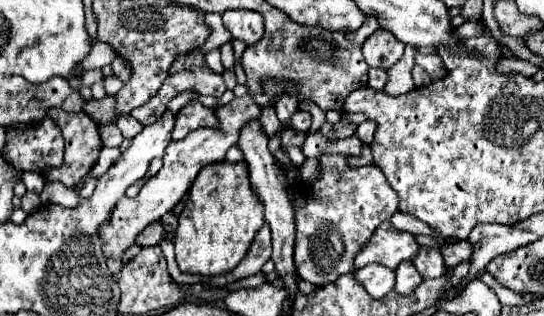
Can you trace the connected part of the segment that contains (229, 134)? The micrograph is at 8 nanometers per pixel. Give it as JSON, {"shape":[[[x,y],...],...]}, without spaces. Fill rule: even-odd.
{"shape":[[[241,97],[241,99],[233,99],[231,103],[219,107],[215,113],[217,113],[217,119],[219,119],[221,127],[217,127],[217,129],[201,127],[199,131],[189,133],[181,141],[171,141],[169,147],[165,149],[161,171],[147,179],[147,183],[141,187],[137,197],[133,197],[133,199],[123,197],[123,199],[119,199],[117,207],[113,207],[109,223],[105,223],[105,227],[101,227],[101,231],[99,231],[101,247],[103,247],[103,253],[105,253],[107,259],[123,259],[125,251],[135,245],[137,235],[147,225],[151,225],[153,221],[159,221],[165,213],[169,213],[181,201],[181,197],[185,195],[185,191],[191,187],[197,173],[205,165],[225,159],[225,151],[231,145],[237,143],[241,127],[247,121],[259,117],[259,105],[251,97]]]}

